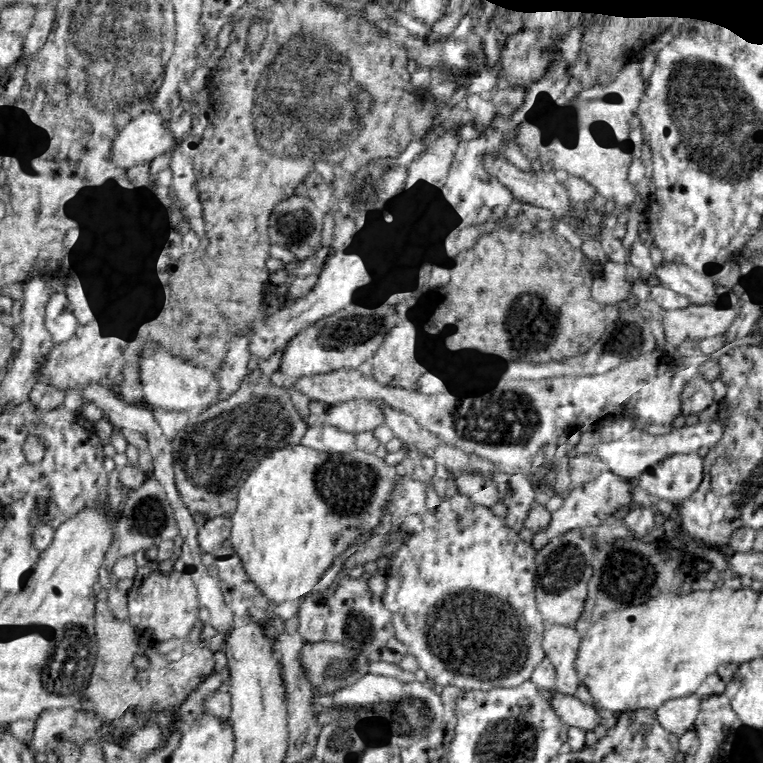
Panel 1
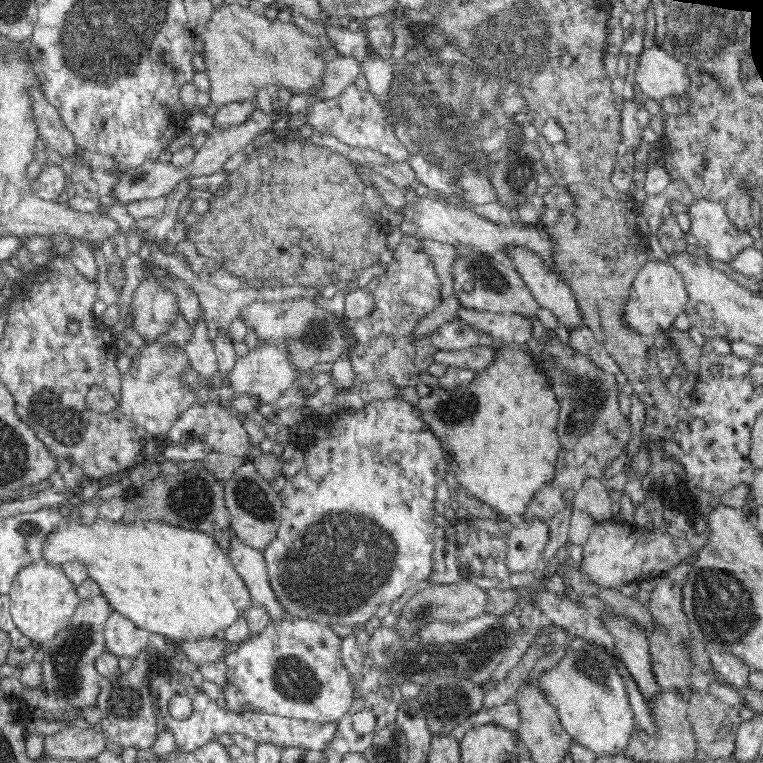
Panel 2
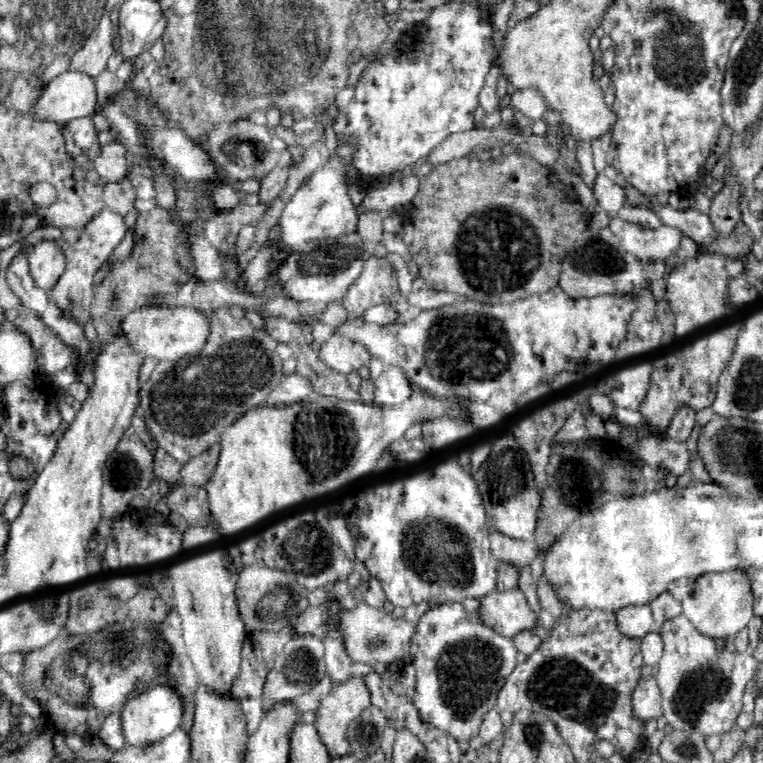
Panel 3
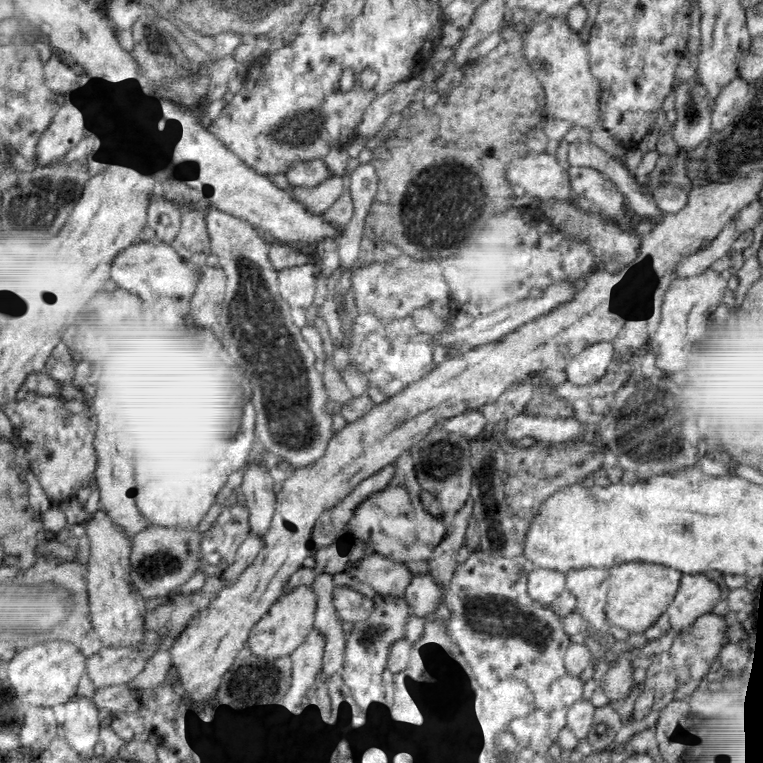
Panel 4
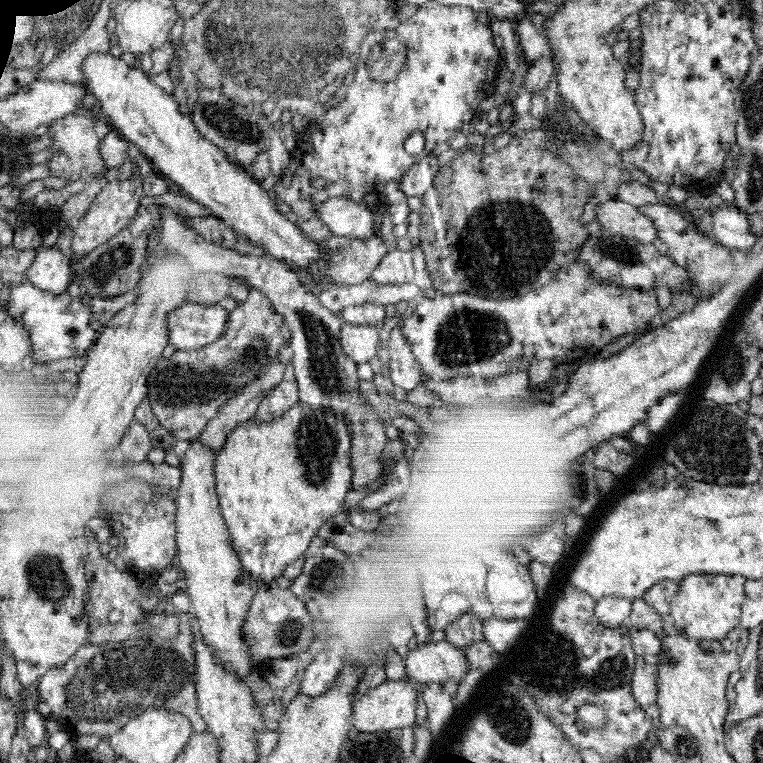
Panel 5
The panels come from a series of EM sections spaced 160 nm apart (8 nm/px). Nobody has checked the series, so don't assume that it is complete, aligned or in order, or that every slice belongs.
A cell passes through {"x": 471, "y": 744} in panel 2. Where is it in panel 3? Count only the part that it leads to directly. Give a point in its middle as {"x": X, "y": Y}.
{"x": 311, "y": 759}

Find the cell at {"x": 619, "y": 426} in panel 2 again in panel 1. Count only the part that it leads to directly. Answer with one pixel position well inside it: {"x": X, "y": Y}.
{"x": 212, "y": 457}

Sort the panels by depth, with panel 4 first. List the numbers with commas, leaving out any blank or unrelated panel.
4, 5, 3, 1, 2

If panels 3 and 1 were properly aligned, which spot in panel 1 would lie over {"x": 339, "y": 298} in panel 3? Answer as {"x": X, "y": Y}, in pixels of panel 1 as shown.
{"x": 376, "y": 363}

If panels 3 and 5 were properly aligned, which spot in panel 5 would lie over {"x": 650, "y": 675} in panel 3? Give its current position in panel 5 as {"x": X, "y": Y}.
{"x": 636, "y": 672}

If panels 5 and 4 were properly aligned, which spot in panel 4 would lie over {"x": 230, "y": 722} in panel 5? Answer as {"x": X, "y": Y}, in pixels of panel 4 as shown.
{"x": 125, "y": 654}

